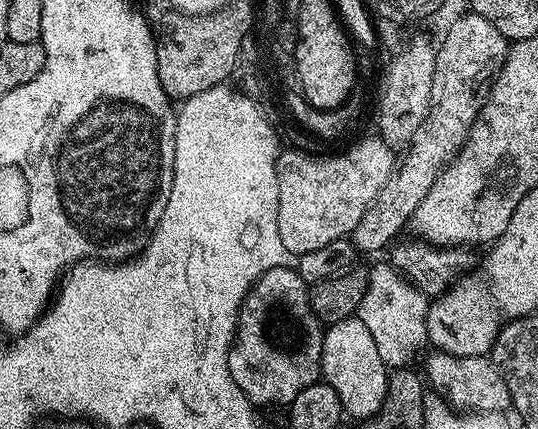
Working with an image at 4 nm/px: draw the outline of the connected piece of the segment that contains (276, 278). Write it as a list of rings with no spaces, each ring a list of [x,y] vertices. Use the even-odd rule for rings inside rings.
[[[275,267],[262,273],[262,277],[258,277],[258,281],[240,306],[236,335],[232,339],[231,347],[228,348],[228,368],[238,389],[242,389],[242,393],[246,393],[248,400],[257,408],[265,409],[264,407],[270,406],[271,403],[291,405],[294,397],[302,393],[302,389],[321,378],[320,358],[325,328],[310,305],[309,290],[309,284],[304,282],[299,270]]]

